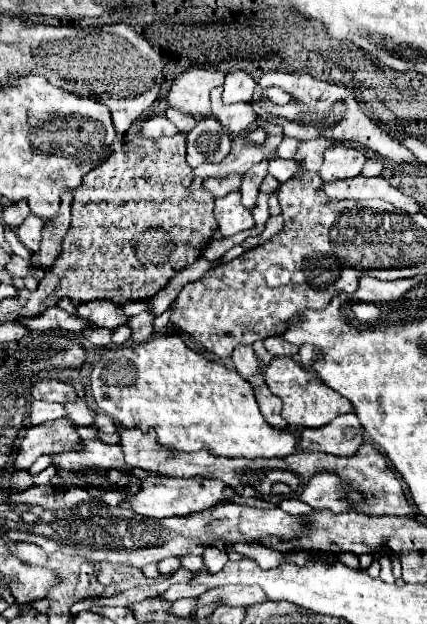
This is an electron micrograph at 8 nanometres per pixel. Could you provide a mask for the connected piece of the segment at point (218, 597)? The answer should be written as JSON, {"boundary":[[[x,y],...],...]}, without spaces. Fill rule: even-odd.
{"boundary":[[[226,585],[226,587],[216,587],[208,593],[204,593],[202,597],[198,597],[198,605],[208,605],[220,601],[222,605],[244,605],[250,607],[252,603],[264,603],[266,593],[262,593],[262,589],[258,587],[242,587],[242,585]]]}

